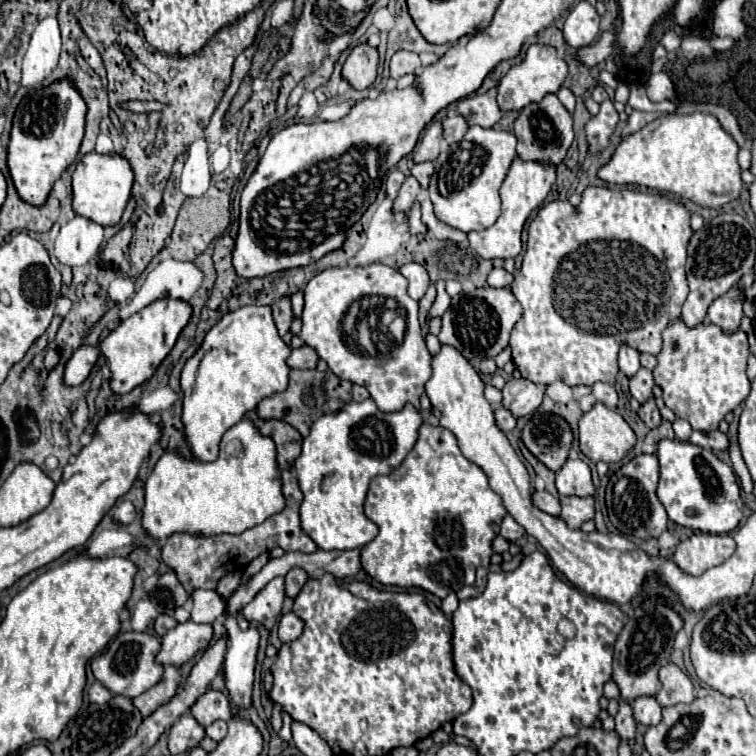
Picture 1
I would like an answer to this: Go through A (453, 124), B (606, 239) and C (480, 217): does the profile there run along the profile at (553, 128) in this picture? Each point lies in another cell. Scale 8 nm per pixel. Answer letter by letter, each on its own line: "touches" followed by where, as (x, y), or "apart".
A: apart
B: apart
C: touches (516, 141)

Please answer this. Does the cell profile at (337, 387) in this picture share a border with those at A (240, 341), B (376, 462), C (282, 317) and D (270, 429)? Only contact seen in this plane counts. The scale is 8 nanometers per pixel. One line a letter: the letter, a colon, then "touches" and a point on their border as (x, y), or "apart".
A: touches (277, 392)
B: touches (324, 415)
C: apart
D: touches (287, 423)

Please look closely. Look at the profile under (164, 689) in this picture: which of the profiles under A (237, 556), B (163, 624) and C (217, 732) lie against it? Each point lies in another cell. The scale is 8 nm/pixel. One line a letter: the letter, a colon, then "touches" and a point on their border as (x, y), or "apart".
A: apart
B: apart
C: apart

